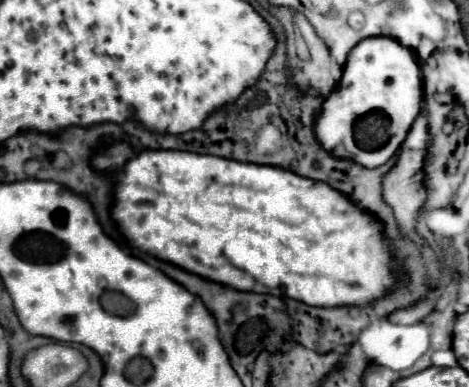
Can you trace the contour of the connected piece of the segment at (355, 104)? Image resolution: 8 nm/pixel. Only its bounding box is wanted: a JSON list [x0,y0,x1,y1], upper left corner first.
[313,37,421,169]

